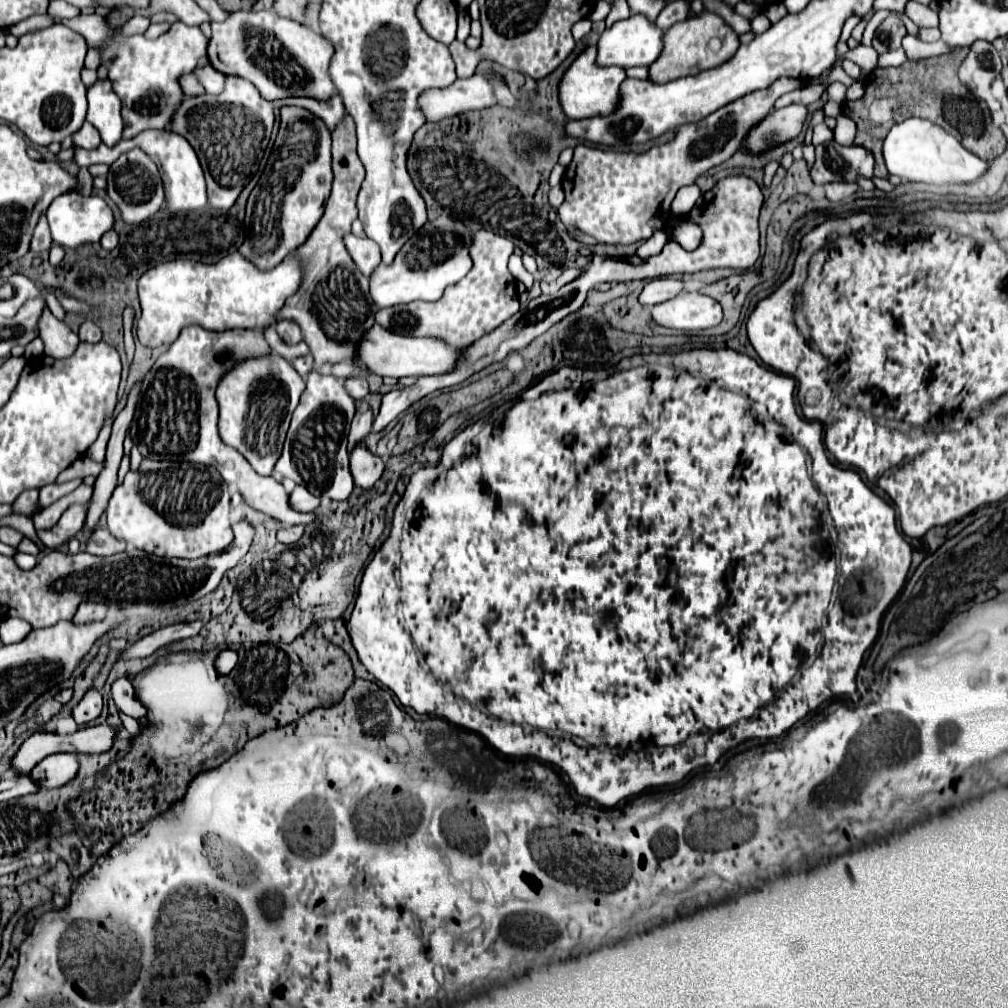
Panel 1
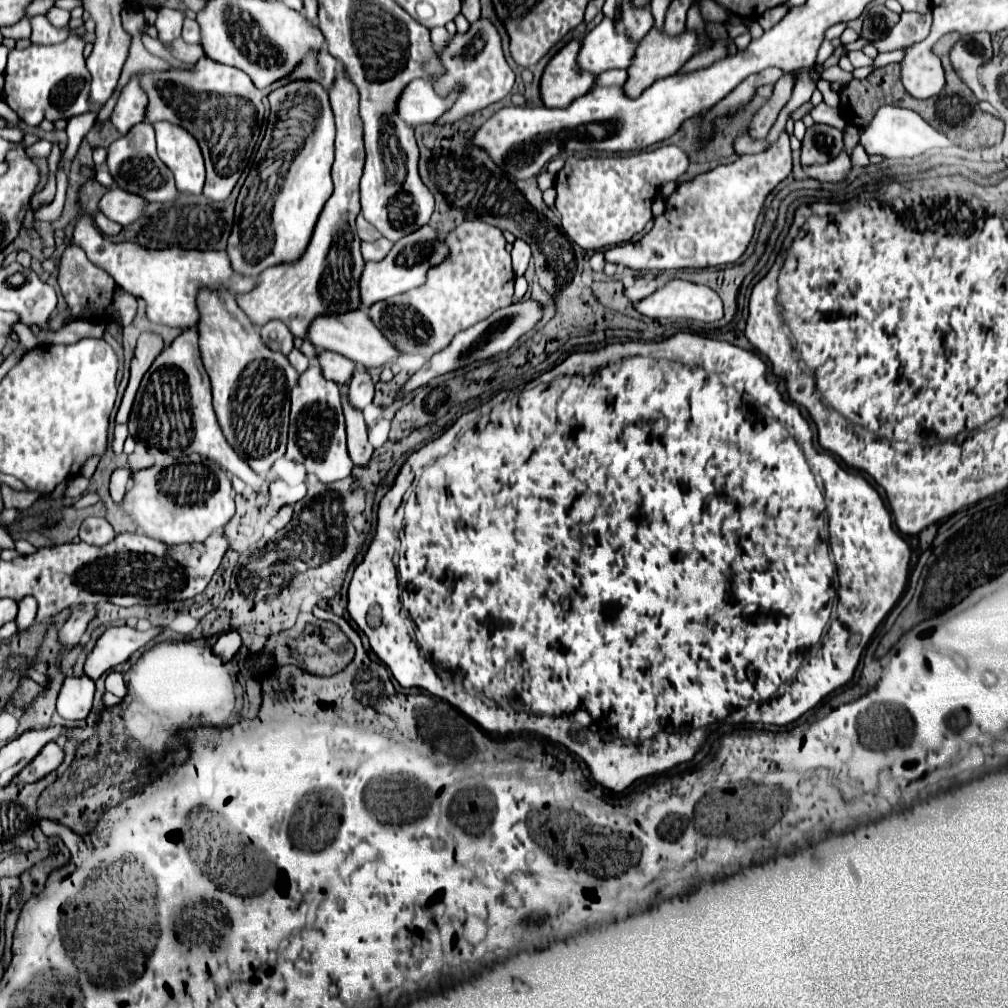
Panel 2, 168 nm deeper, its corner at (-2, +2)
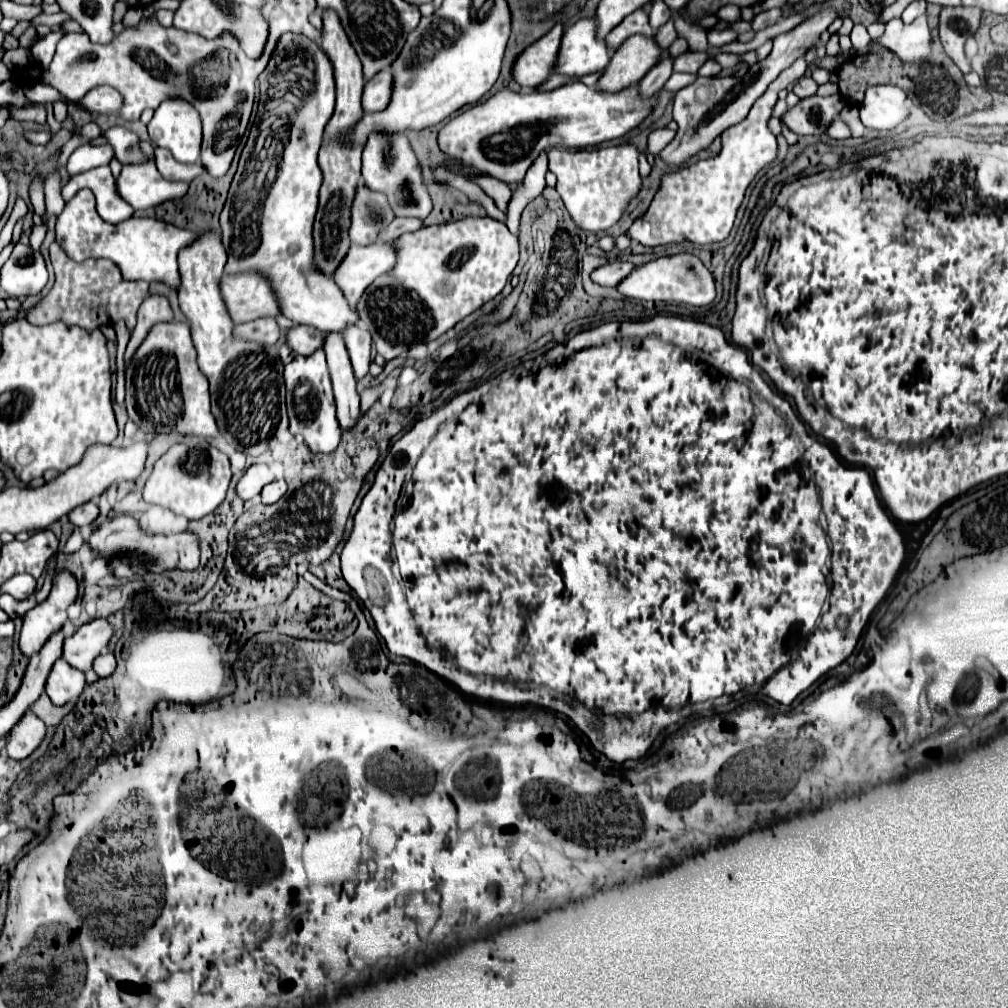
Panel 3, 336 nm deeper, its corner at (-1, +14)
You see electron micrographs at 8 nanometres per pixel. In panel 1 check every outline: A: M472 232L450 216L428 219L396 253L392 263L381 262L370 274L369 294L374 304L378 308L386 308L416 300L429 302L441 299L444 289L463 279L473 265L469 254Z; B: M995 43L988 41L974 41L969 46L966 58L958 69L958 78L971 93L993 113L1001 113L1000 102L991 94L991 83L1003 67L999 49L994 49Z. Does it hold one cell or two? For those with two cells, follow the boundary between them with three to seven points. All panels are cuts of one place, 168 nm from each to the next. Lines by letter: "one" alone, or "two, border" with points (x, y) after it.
A: one
B: one

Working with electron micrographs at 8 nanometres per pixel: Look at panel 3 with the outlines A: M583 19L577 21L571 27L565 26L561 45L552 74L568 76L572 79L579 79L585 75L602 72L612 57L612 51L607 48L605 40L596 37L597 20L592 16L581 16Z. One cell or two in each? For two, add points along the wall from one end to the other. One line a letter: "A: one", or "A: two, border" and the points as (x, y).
A: one

